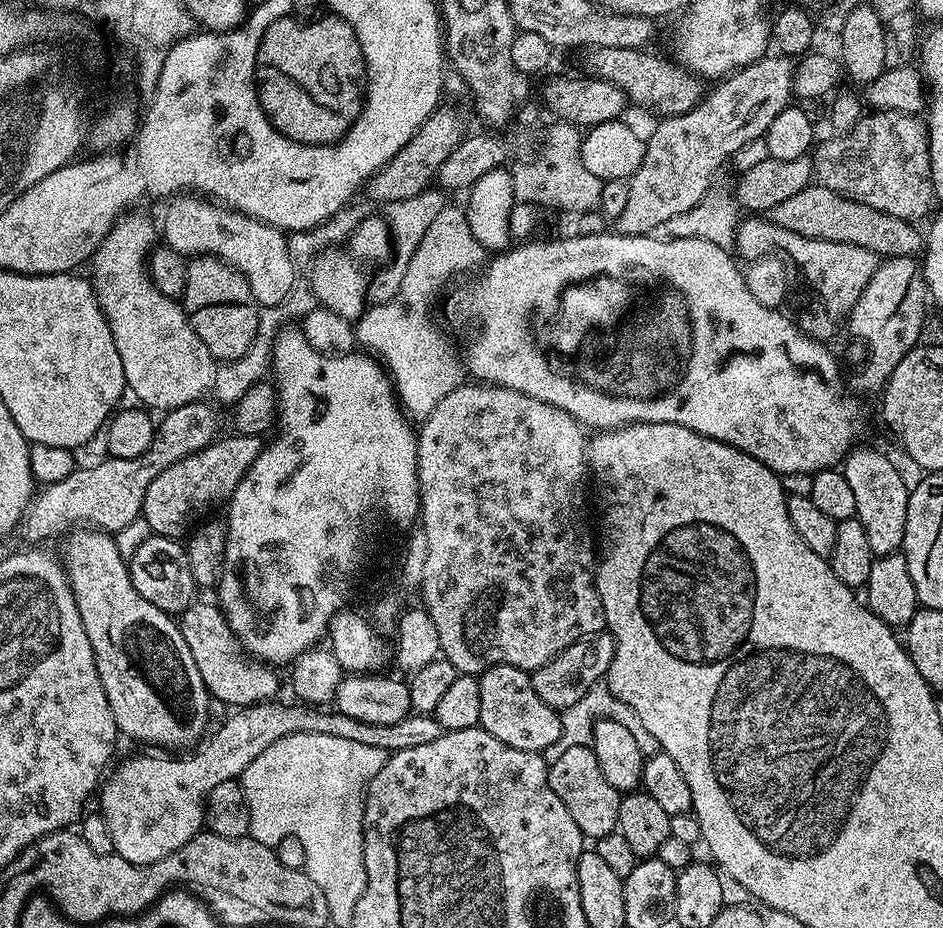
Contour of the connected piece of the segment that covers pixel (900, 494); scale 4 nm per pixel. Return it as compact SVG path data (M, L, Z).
M853 447L842 461L844 477L846 482L850 482L854 494L854 518L862 522L862 530L866 530L873 557L889 556L900 552L904 547L910 484L904 481L903 474L892 465L890 457L883 456L872 448L860 447Z

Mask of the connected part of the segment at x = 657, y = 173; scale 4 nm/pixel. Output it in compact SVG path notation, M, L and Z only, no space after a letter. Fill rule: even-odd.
M765 54L760 60L755 60L753 64L747 64L744 68L739 69L721 79L720 84L716 89L709 91L703 100L694 105L690 110L686 110L686 114L678 114L677 116L666 116L659 121L660 125L652 132L652 137L647 137L644 145L644 160L638 166L638 170L628 180L630 186L630 199L626 202L622 214L618 214L618 218L614 222L614 228L619 235L622 236L646 236L655 233L667 220L674 218L678 214L686 214L694 205L701 203L705 199L704 196L708 192L708 187L712 184L712 179L716 176L716 171L719 170L723 164L727 165L742 146L746 146L746 142L754 142L761 139L764 133L767 132L770 122L774 122L774 118L778 118L778 114L782 114L782 110L789 107L790 101L793 99L792 94L792 79L794 73L794 64L789 57L783 54Z

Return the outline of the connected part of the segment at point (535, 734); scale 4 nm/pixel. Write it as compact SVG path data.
M494 664L479 673L478 679L478 694L482 702L479 727L498 738L498 742L506 742L506 746L514 746L514 750L541 754L546 746L554 746L554 742L558 742L560 712L546 706L546 702L534 694L529 673L509 664Z

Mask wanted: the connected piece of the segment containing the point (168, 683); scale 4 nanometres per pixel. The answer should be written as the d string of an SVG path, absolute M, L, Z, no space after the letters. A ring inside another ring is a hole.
M76 530L68 538L69 540L64 544L64 556L62 555L64 573L68 576L68 584L72 588L72 596L76 600L78 614L82 618L82 626L86 626L86 638L90 638L90 646L94 650L98 678L102 682L102 690L106 690L106 702L110 702L110 714L114 714L117 733L121 737L129 736L132 740L141 740L144 744L157 744L160 747L157 749L160 750L168 750L164 748L195 749L205 735L204 727L208 724L210 697L202 682L202 674L198 674L198 666L194 666L194 657L190 655L190 649L186 647L186 638L182 638L179 623L169 613L158 610L158 606L146 602L146 598L142 598L142 594L138 594L138 590L134 590L134 582L128 573L125 557L118 554L116 541L109 533L99 530Z

